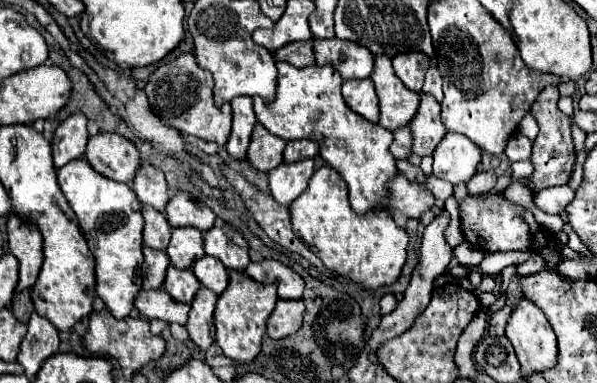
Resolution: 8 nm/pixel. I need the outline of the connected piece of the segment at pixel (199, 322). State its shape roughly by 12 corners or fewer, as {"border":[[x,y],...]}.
{"border":[[201,287],[185,327],[195,345],[207,349],[217,295]]}

